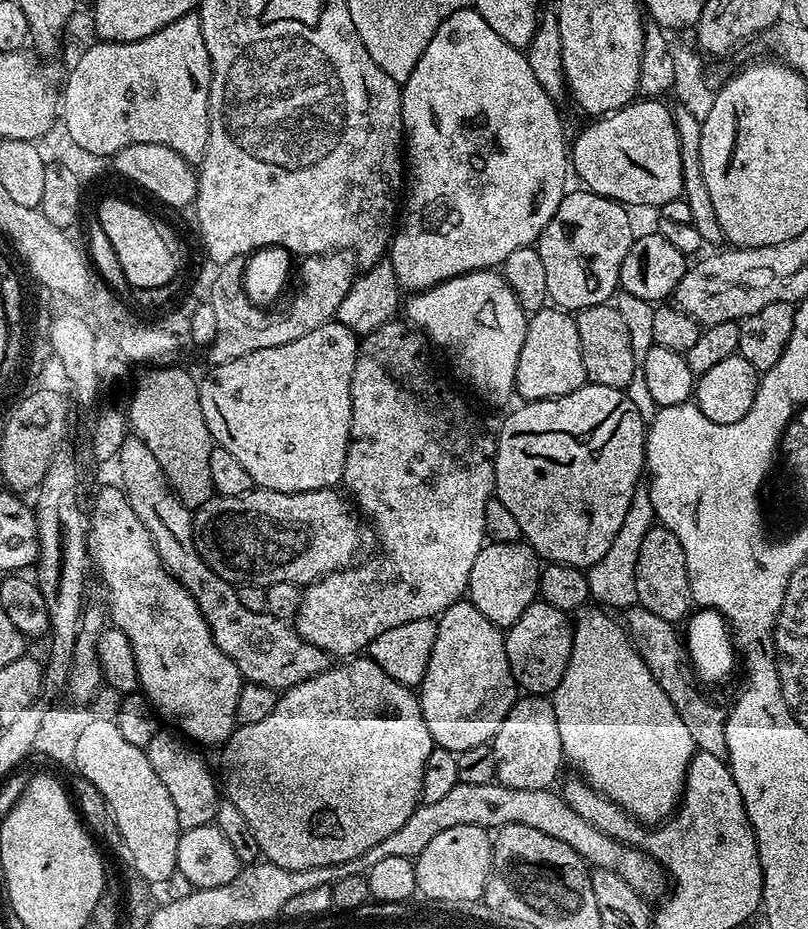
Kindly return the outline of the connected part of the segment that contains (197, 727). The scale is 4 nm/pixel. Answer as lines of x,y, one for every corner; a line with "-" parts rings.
119,487
104,488
92,500
92,516
86,520
86,553
87,559
90,561
91,567
96,567
96,572
100,575
100,580
104,583
104,588
108,591
108,604
106,603
106,612
110,617
111,627
122,630
122,634
126,634
126,638
130,638
130,646
134,650
134,662
138,666
138,678
140,679
139,691
147,696
148,701
152,703
152,707
156,709
156,715
161,721
168,720
173,729
177,733
183,734
189,741
195,742
197,745
217,744
223,746
228,743
228,739
232,737
232,733
238,727
236,719
236,707
238,706
238,694
242,687
242,677
238,666
234,666
234,662
222,652
218,646
218,642
214,642
214,638
210,634
210,626
206,622
206,618
202,616
202,610
198,610
198,602
194,602
192,595
179,584
166,570
166,566
162,562
162,558
158,554
158,550
154,546
154,542
150,538
150,534
146,530
146,526
142,526
142,518
138,518
138,514
134,514
134,510
130,506
130,502
124,497
123,491

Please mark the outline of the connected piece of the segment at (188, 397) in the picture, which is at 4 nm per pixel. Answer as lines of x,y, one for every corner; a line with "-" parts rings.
156,366
140,380
140,385
131,393
132,408
130,404
130,428
139,439
150,446
154,458
162,466
168,483
172,485
173,492
180,497
180,500
189,510
195,510
211,500
214,493
210,482
210,450
214,447
214,441
208,434
208,427
202,418
200,409
200,389
197,377
190,373
183,372
180,368
168,368
169,366

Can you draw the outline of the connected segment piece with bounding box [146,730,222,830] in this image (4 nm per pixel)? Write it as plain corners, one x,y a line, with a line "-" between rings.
162,730
154,734
146,751
150,758
150,766
154,766
154,774
158,774
162,786
166,786
166,791
174,801
174,811
178,814
178,826
181,830
213,823
222,792
218,787
217,777
216,780
212,777
212,772
208,769
203,754
200,753
203,751
195,743
189,742
183,735
172,730

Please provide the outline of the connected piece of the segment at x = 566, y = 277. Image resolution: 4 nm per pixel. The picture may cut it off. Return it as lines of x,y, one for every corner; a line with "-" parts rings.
587,190
569,191
554,218
546,222
535,245
546,270
548,299
555,307
575,314
581,308
609,303
620,288
622,258
634,239
629,209
608,196

